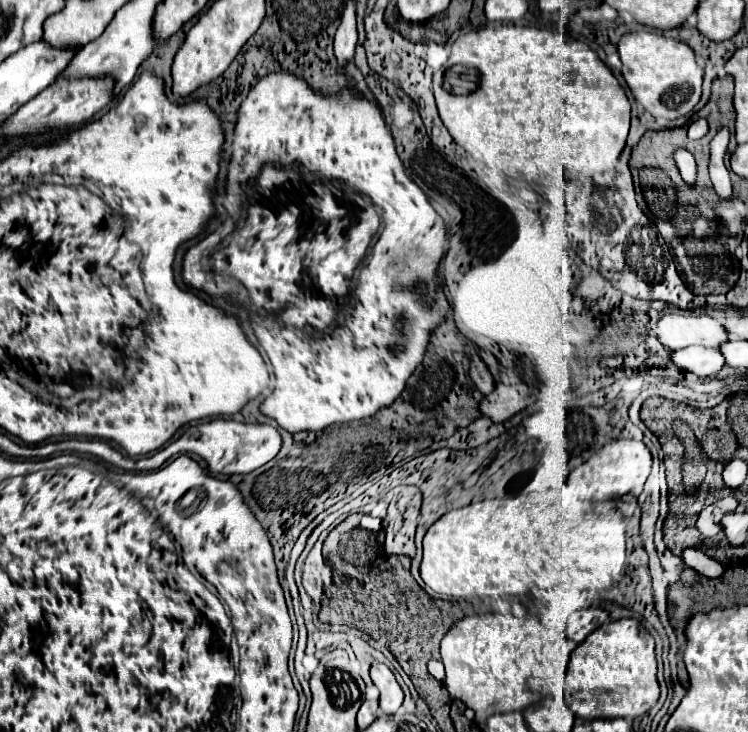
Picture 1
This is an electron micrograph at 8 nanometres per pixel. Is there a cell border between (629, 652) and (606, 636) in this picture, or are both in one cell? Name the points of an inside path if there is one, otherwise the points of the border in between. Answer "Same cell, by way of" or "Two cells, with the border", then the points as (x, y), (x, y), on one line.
Same cell, by way of (619, 641)

